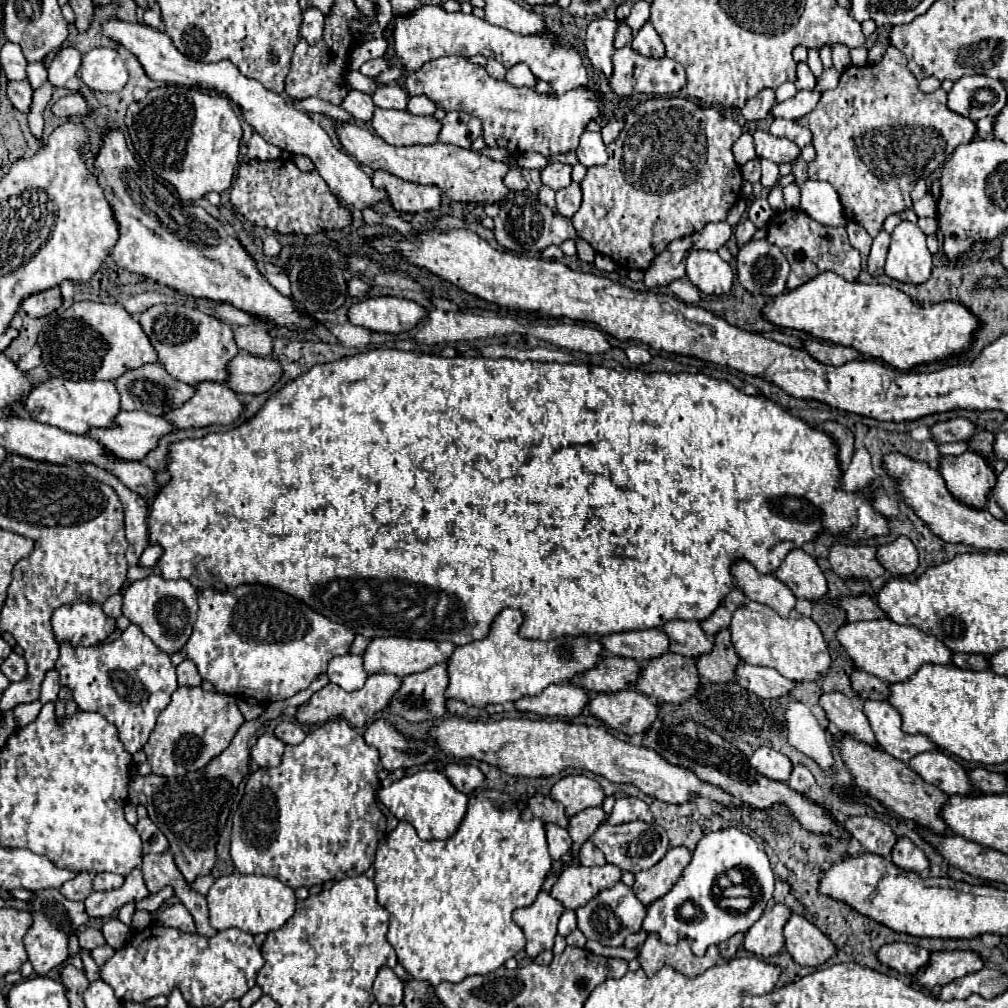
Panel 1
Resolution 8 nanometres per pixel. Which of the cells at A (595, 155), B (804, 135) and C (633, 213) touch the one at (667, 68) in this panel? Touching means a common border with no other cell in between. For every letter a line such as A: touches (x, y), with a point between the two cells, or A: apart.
A: apart
B: apart
C: touches (663, 95)

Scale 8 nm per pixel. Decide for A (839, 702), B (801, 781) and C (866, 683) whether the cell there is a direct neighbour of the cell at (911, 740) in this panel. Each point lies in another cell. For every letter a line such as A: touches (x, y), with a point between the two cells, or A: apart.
A: touches (870, 727)
B: apart
C: touches (875, 699)

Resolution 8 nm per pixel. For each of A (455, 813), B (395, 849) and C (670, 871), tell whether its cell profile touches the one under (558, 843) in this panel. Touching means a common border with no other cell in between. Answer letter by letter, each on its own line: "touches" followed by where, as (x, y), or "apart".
A: apart
B: touches (547, 842)
C: apart

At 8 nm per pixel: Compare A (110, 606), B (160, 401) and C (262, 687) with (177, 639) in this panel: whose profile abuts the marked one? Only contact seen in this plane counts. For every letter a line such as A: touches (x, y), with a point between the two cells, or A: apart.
A: touches (121, 604)
B: apart
C: touches (195, 620)

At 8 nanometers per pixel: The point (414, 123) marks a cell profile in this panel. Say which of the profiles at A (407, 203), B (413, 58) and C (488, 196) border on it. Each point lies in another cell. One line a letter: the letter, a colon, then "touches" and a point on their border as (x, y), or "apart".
A: apart
B: apart
C: touches (398, 145)

